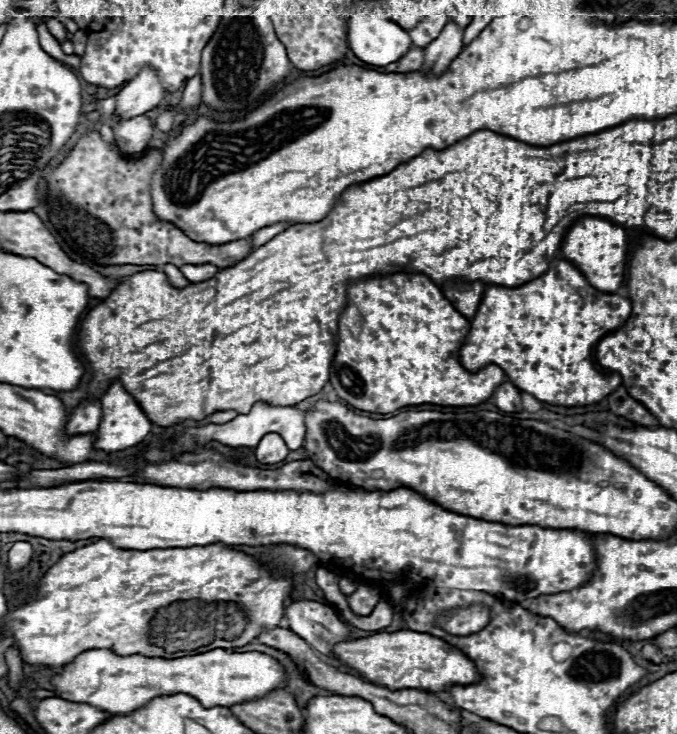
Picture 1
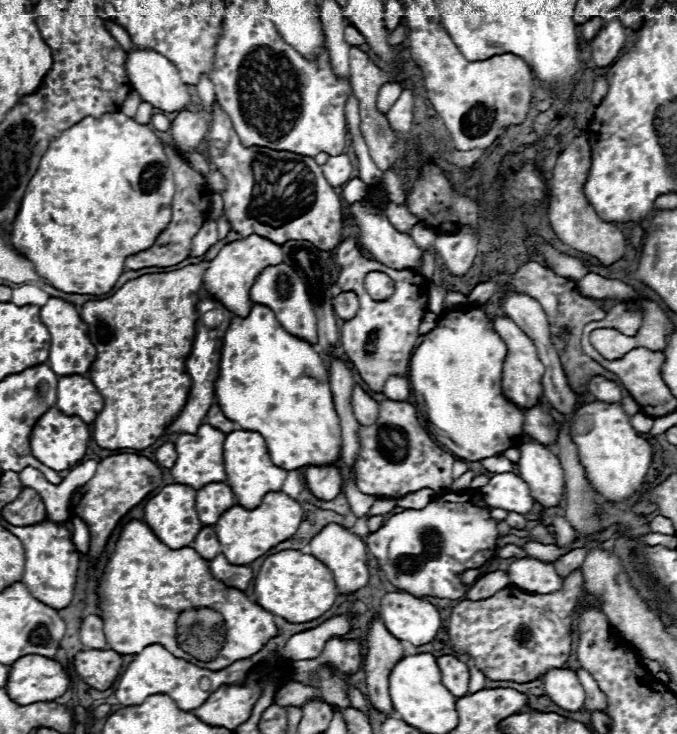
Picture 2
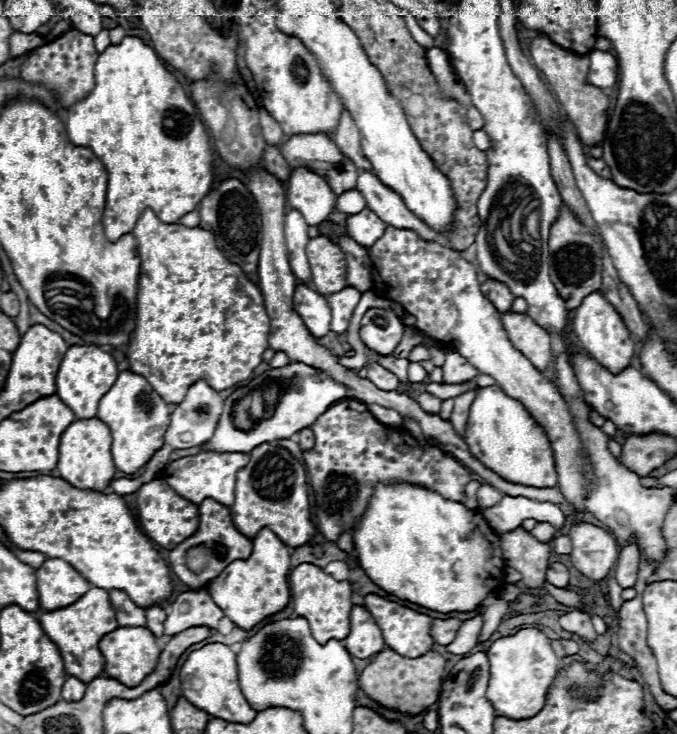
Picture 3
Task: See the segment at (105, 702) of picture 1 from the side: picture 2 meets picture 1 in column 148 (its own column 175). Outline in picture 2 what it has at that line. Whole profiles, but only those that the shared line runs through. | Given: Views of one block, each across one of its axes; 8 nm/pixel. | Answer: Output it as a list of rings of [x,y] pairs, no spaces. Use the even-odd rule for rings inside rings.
[[[152,644],[148,646],[146,650],[142,650],[134,662],[128,664],[128,668],[124,670],[124,674],[120,676],[118,680],[118,686],[116,686],[116,692],[114,696],[118,698],[118,702],[122,706],[138,706],[142,704],[148,696],[152,694],[168,694],[182,710],[194,710],[198,706],[202,706],[202,702],[206,702],[206,698],[222,684],[240,684],[244,682],[246,674],[250,672],[252,668],[252,660],[244,658],[244,660],[238,660],[234,664],[230,664],[228,668],[222,668],[222,670],[206,670],[206,668],[198,668],[182,658],[176,658],[172,656],[166,648],[158,646],[158,644]],[[204,684],[208,684],[208,688],[204,690]]]

